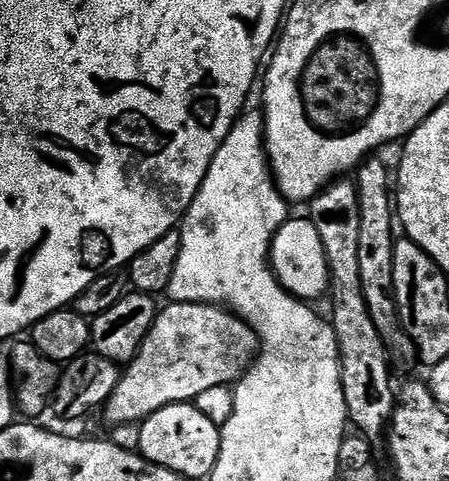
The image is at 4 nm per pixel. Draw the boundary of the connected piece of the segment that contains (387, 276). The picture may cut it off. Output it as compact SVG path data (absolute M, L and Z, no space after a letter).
M374 154L362 161L366 172L357 169L356 183L360 198L360 282L364 302L375 320L395 319L398 300L394 296L394 241L396 239L396 204L392 199L392 172L386 169L381 155Z

